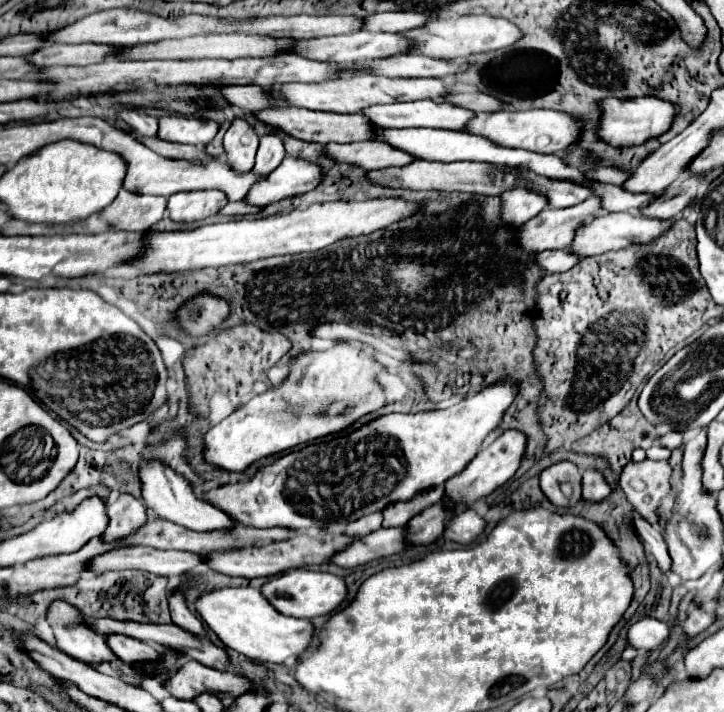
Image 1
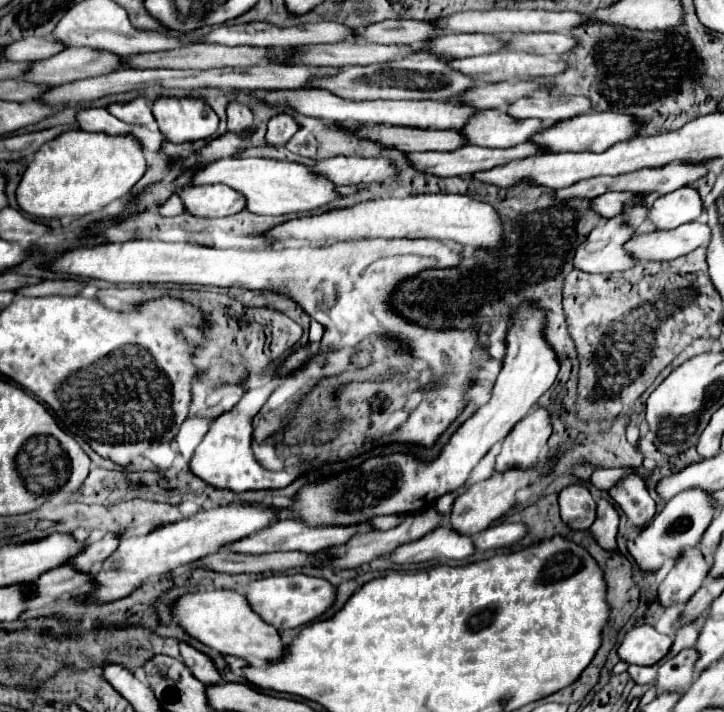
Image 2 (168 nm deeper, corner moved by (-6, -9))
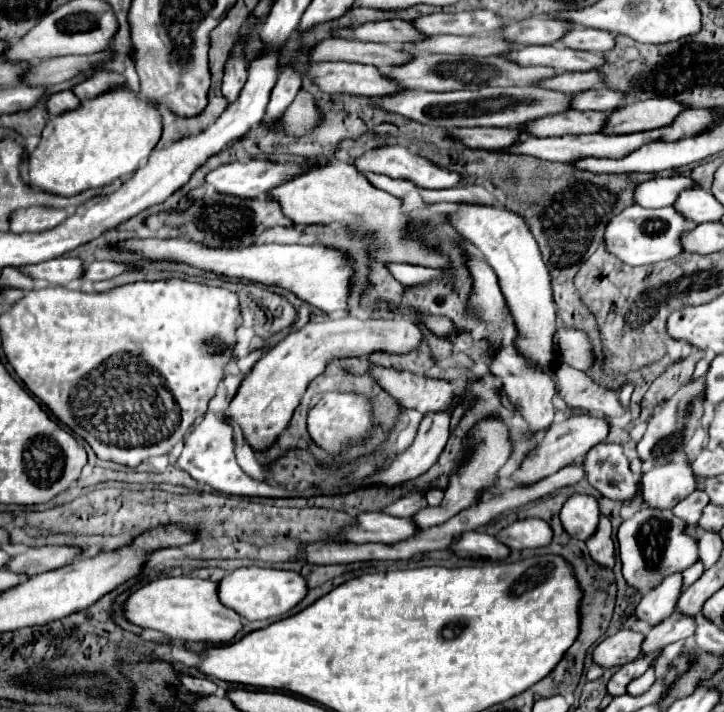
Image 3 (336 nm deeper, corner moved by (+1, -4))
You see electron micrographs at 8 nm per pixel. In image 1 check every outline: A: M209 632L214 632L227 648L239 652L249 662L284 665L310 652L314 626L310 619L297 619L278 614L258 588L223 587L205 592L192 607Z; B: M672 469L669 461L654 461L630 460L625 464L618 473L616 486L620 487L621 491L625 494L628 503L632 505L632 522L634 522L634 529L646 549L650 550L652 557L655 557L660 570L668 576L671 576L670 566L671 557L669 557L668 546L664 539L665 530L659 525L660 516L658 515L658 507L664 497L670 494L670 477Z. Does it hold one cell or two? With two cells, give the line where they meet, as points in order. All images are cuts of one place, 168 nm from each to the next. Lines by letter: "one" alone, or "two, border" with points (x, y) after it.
A: one
B: two, border (632, 509), (636, 509), (650, 523), (658, 524)

